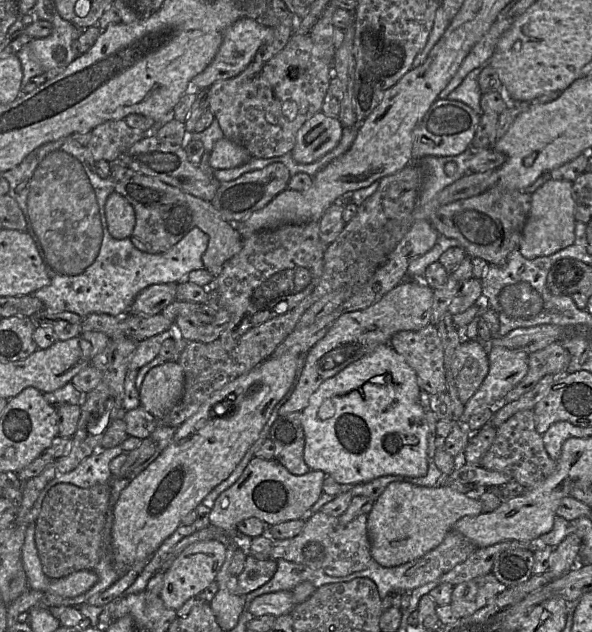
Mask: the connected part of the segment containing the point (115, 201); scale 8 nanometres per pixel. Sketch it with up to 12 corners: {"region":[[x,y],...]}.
{"region":[[116,193],[105,203],[107,229],[130,238],[136,223],[128,200]]}

